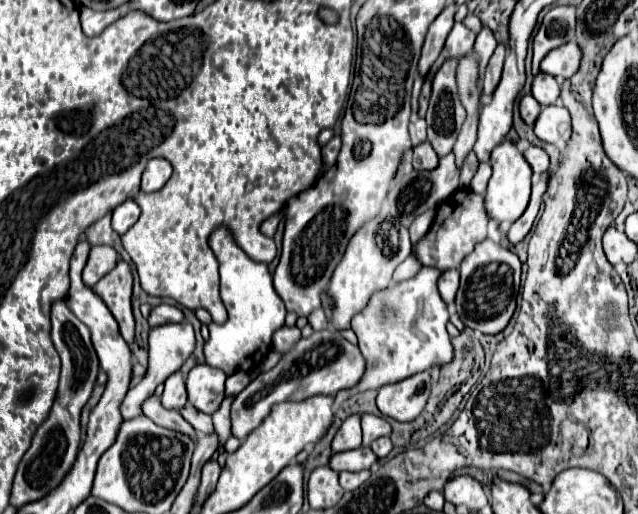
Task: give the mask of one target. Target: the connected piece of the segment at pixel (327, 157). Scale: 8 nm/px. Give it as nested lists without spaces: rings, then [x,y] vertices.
[[[336,134],[324,148],[322,148],[322,160],[324,160],[324,170],[332,168],[332,164],[336,164],[336,158],[338,158],[338,152],[340,152],[340,146],[342,146],[342,138]]]

